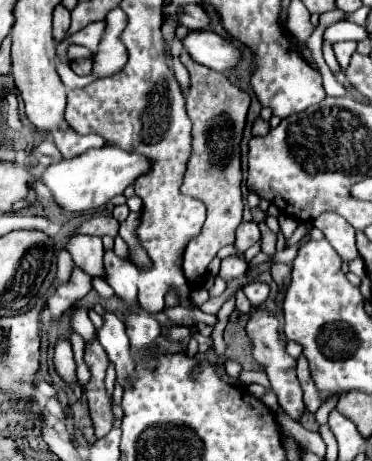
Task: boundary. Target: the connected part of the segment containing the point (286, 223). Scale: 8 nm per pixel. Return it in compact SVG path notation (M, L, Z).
M284 213L278 217L278 223L280 223L280 231L284 233L286 239L288 239L288 237L294 233L294 229L298 227L298 221L296 221L294 217L290 217L290 215L284 215Z

